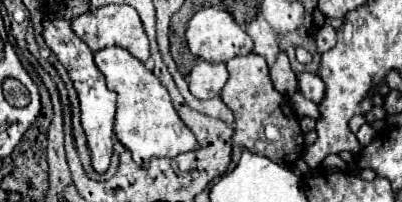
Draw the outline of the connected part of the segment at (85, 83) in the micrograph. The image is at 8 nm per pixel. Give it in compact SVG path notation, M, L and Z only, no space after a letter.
M57 18L57 20L43 22L43 38L45 38L45 44L51 48L51 52L57 56L57 60L67 68L73 80L73 86L77 90L79 104L81 104L81 126L87 136L91 166L95 172L103 174L109 168L111 154L113 154L113 120L115 120L117 94L109 92L109 88L105 86L105 76L99 72L99 68L93 62L93 52L89 50L89 46L85 46L85 42L81 42L73 34L67 20Z

